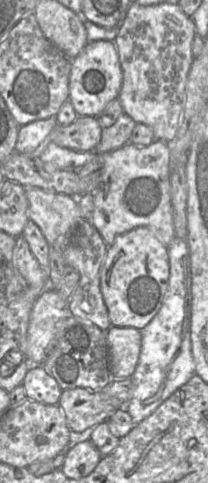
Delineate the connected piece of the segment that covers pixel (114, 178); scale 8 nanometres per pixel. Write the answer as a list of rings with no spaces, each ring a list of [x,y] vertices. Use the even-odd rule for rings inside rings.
[[[155,140],[148,146],[127,143],[101,154],[103,168],[100,184],[93,191],[91,223],[110,246],[118,235],[137,227],[147,227],[166,247],[175,236],[170,195],[171,158],[166,142]]]

